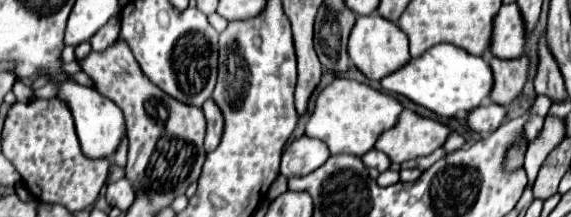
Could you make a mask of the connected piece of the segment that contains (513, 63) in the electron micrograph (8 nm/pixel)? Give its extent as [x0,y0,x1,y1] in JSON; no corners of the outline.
[489,58,527,106]

